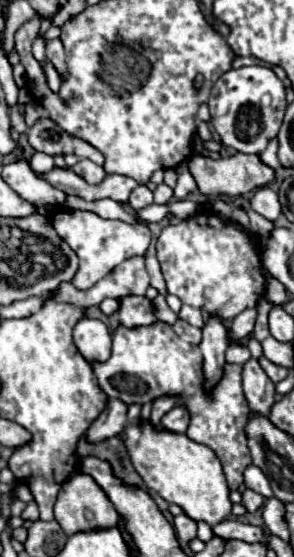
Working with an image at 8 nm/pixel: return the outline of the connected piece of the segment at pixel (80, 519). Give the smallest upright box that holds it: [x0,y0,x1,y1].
[54,473,120,535]

